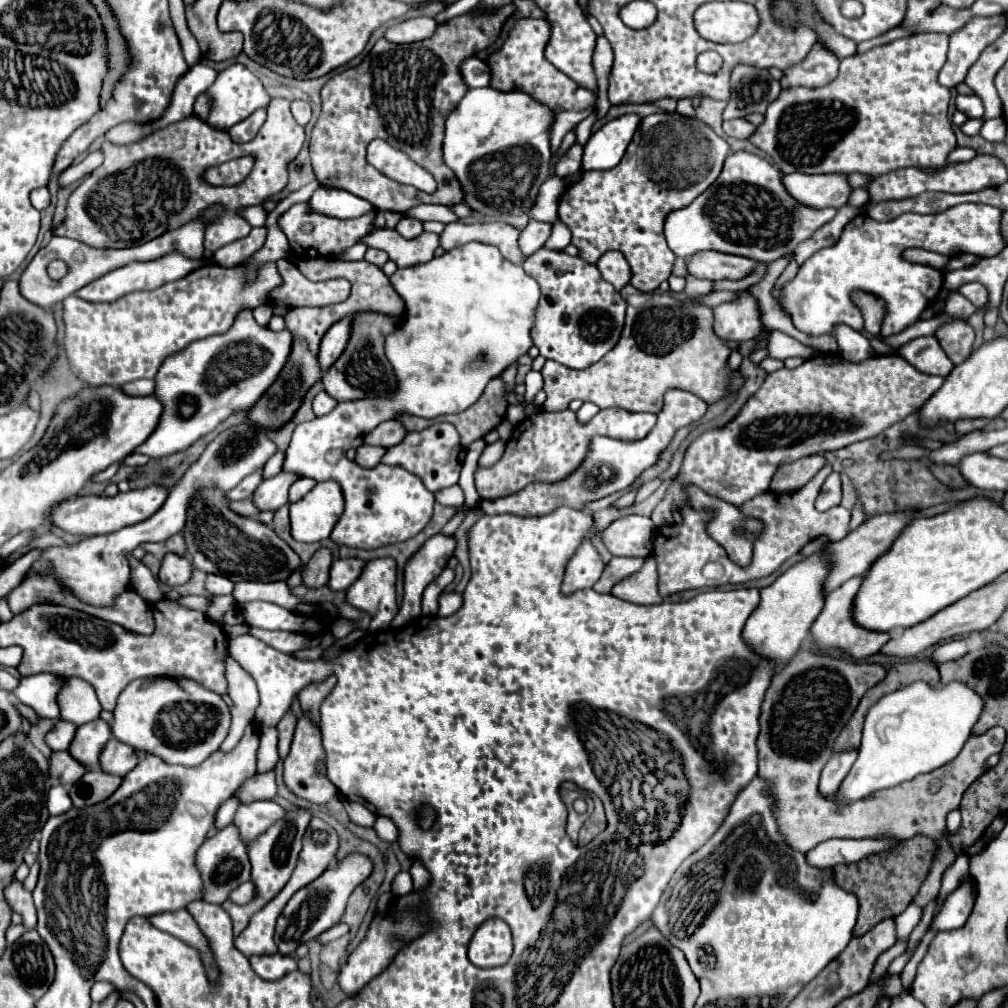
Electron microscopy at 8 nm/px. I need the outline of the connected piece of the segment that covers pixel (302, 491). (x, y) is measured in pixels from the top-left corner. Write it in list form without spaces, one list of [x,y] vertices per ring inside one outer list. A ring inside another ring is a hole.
[[[298,479],[298,481],[294,481],[292,483],[292,487],[290,487],[290,503],[294,503],[294,501],[298,501],[298,499],[302,499],[312,487],[316,485],[316,481],[314,479]]]

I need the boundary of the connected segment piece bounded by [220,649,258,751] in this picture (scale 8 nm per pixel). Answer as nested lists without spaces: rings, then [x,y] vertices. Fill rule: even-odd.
[[[226,649],[226,681],[228,681],[228,695],[232,699],[232,727],[224,743],[220,745],[222,751],[230,751],[242,737],[244,727],[254,719],[254,711],[258,707],[258,689],[254,679],[232,659],[230,649]]]

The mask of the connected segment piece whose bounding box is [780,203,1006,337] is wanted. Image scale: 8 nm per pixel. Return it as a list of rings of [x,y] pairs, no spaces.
[[[980,203],[956,205],[936,215],[904,213],[888,223],[878,223],[866,213],[860,213],[844,227],[840,239],[832,247],[818,251],[800,265],[798,275],[782,287],[780,305],[790,313],[794,327],[808,335],[832,333],[836,325],[848,325],[862,331],[864,317],[852,301],[852,291],[860,289],[884,299],[884,305],[888,307],[880,335],[898,335],[920,319],[928,301],[932,305],[942,289],[942,273],[938,269],[908,263],[902,259],[902,251],[908,247],[920,247],[942,255],[950,255],[950,251],[972,253],[978,257],[998,255],[1006,247],[1000,235],[1000,215],[1000,209]]]

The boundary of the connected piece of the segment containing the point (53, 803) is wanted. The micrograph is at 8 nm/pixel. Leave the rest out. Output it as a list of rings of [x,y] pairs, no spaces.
[[[54,785],[50,789],[50,797],[48,797],[48,811],[50,811],[50,815],[66,813],[70,807],[72,807],[72,803],[70,803],[70,797],[68,797],[66,789],[62,785]]]

